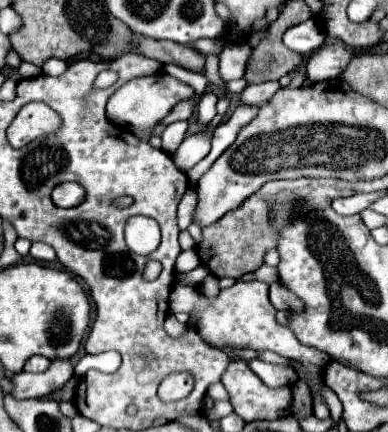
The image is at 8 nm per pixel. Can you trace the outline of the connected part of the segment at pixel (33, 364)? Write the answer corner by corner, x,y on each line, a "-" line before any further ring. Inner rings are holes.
35,355
35,357
31,357
27,363
25,363
25,371
31,371
31,373
43,373
45,369
49,369
49,365
51,365
51,361
47,359
47,357
41,357
41,355

